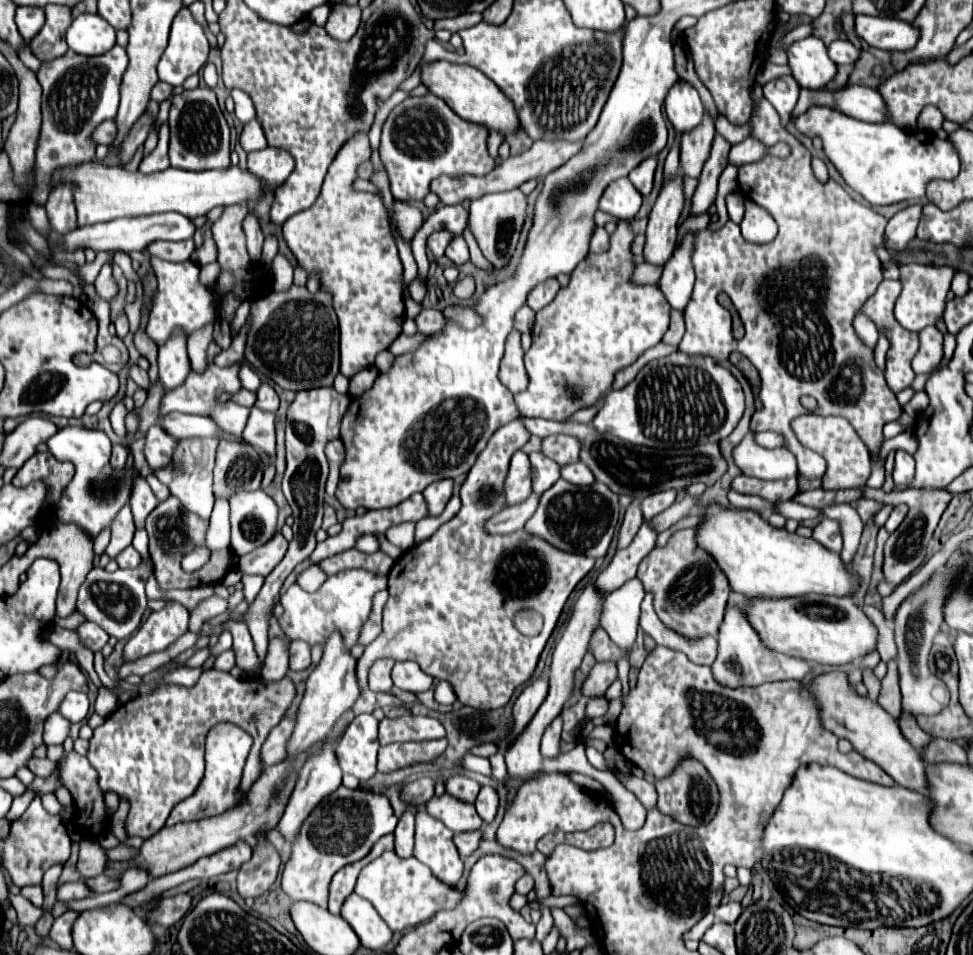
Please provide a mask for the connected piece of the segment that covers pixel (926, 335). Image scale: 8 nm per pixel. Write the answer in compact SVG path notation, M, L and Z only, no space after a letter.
M926 327L922 333L920 333L920 351L916 353L914 359L911 362L911 366L916 375L929 374L938 369L942 357L944 357L944 351L942 351L942 333L936 329L936 327Z

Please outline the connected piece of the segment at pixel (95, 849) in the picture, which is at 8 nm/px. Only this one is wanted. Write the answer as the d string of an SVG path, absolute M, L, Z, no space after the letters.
M80 841L80 859L78 859L78 871L82 879L96 877L104 873L108 863L106 851L98 841Z

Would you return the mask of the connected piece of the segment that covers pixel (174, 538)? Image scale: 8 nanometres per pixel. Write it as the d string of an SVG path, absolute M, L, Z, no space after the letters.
M168 497L152 511L152 515L148 515L146 531L150 537L150 557L154 561L154 577L162 589L194 589L194 587L202 587L202 585L212 585L212 583L224 579L228 575L228 571L234 567L232 551L222 549L222 551L214 551L214 555L208 559L208 563L200 571L186 573L182 569L180 563L186 553L194 551L196 547L206 547L208 521L184 511L176 497Z

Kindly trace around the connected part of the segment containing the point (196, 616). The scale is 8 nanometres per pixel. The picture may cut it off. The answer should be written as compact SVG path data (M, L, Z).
M210 597L206 601L200 601L200 605L190 611L189 630L198 633L204 621L222 615L226 609L228 609L228 601L218 599L218 597Z

